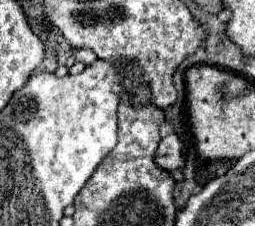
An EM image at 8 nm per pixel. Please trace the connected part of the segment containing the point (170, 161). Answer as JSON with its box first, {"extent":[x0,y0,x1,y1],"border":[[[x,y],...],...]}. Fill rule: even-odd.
{"extent":[154,133,184,171],"border":[[[170,133],[160,141],[154,155],[154,163],[158,167],[164,167],[166,171],[184,167],[184,145],[176,133]]]}

